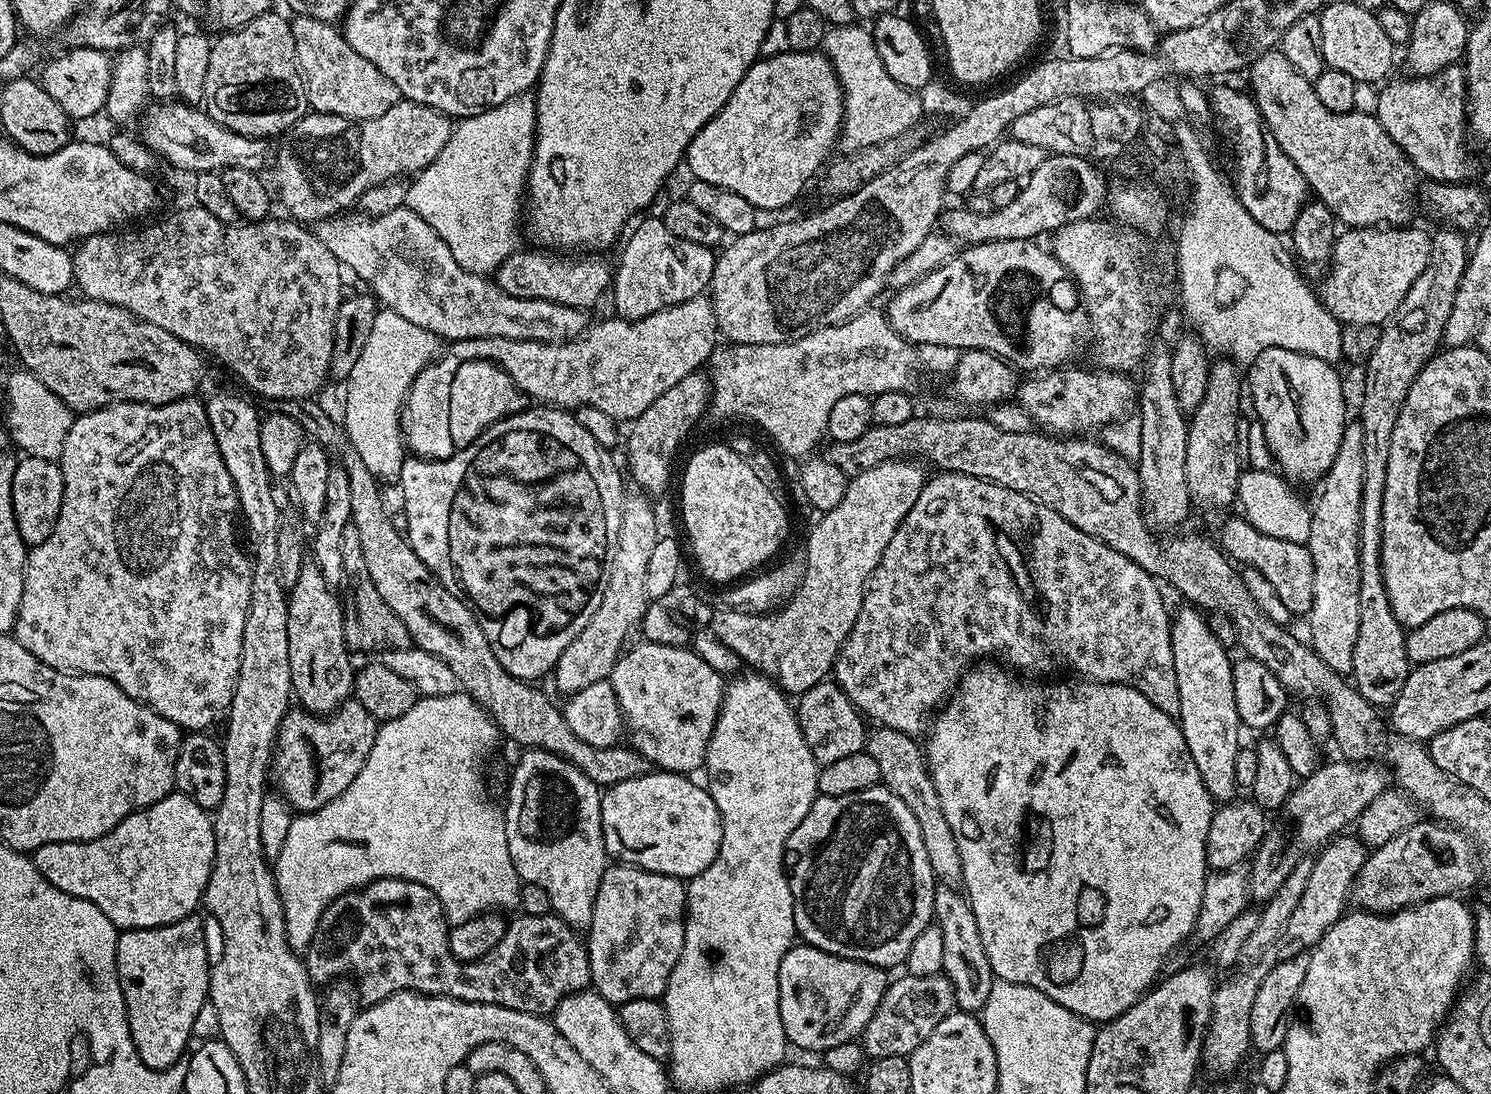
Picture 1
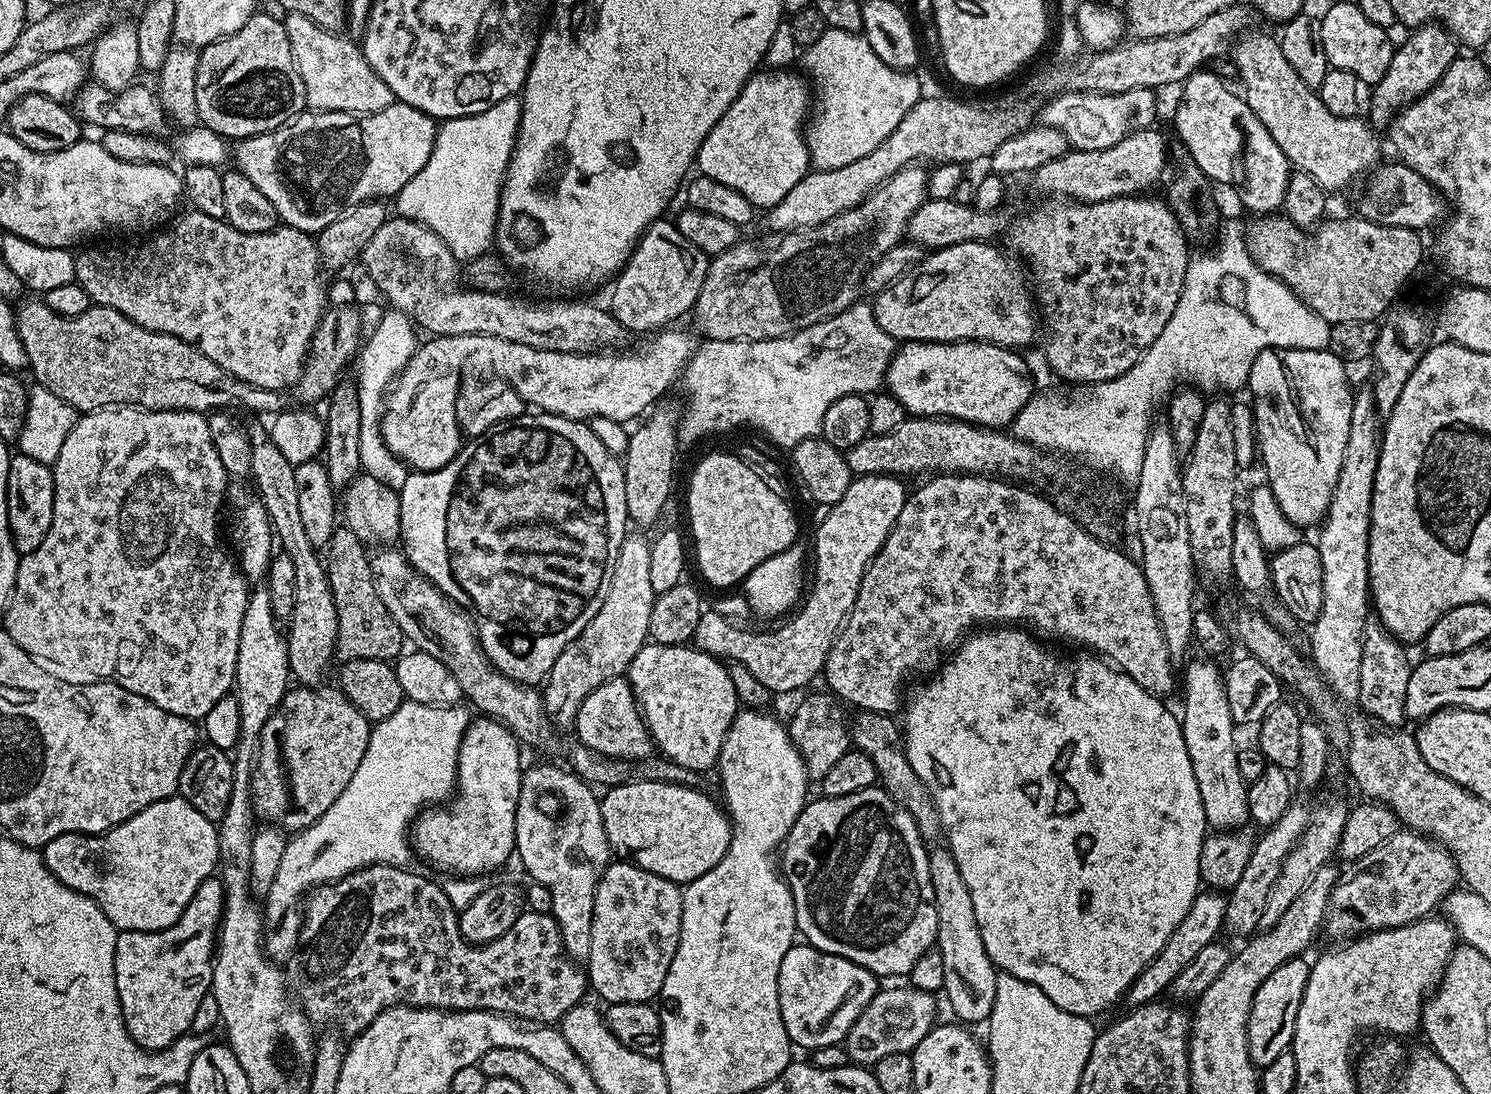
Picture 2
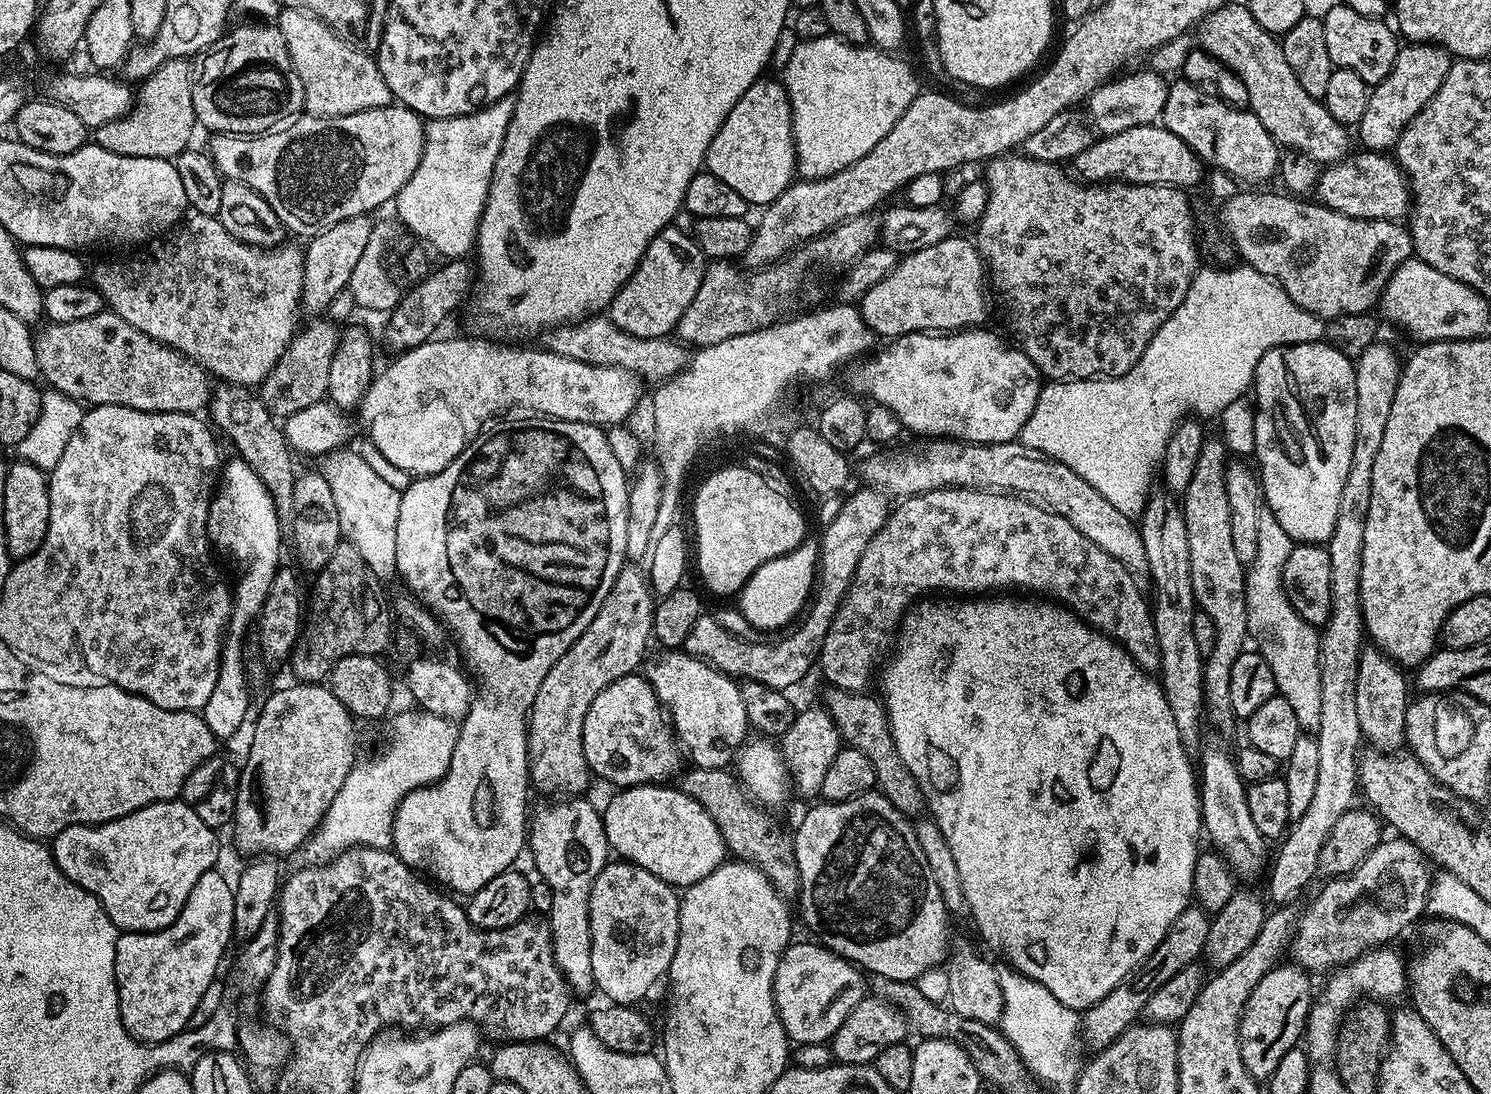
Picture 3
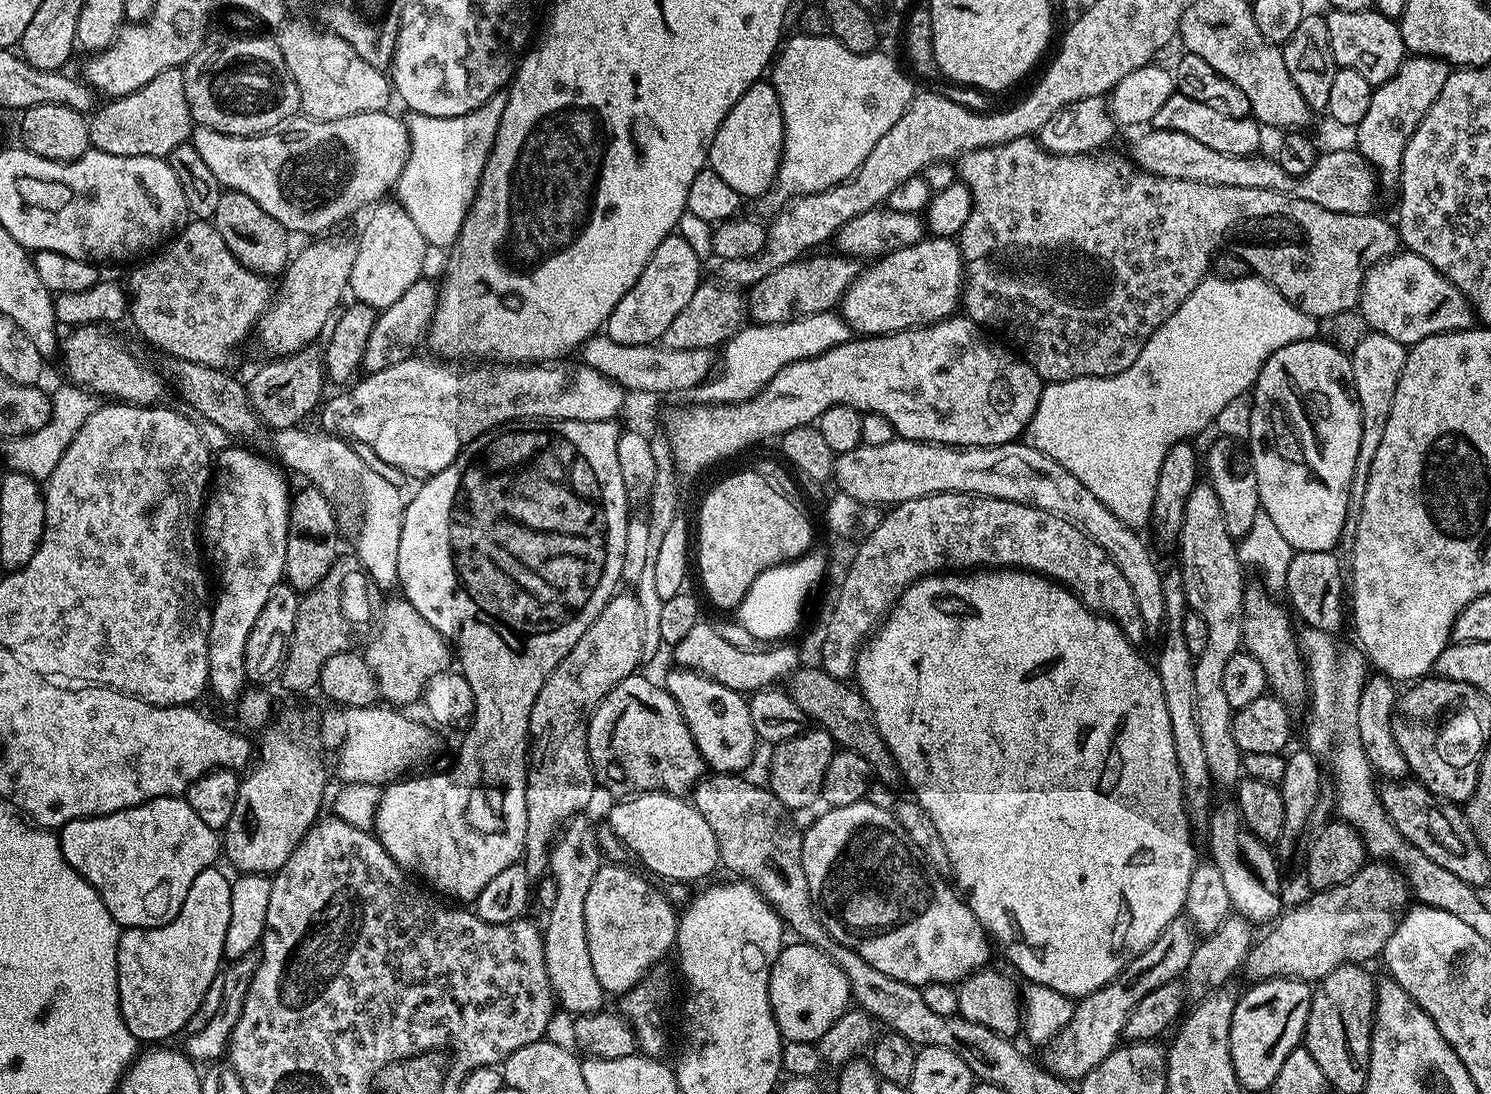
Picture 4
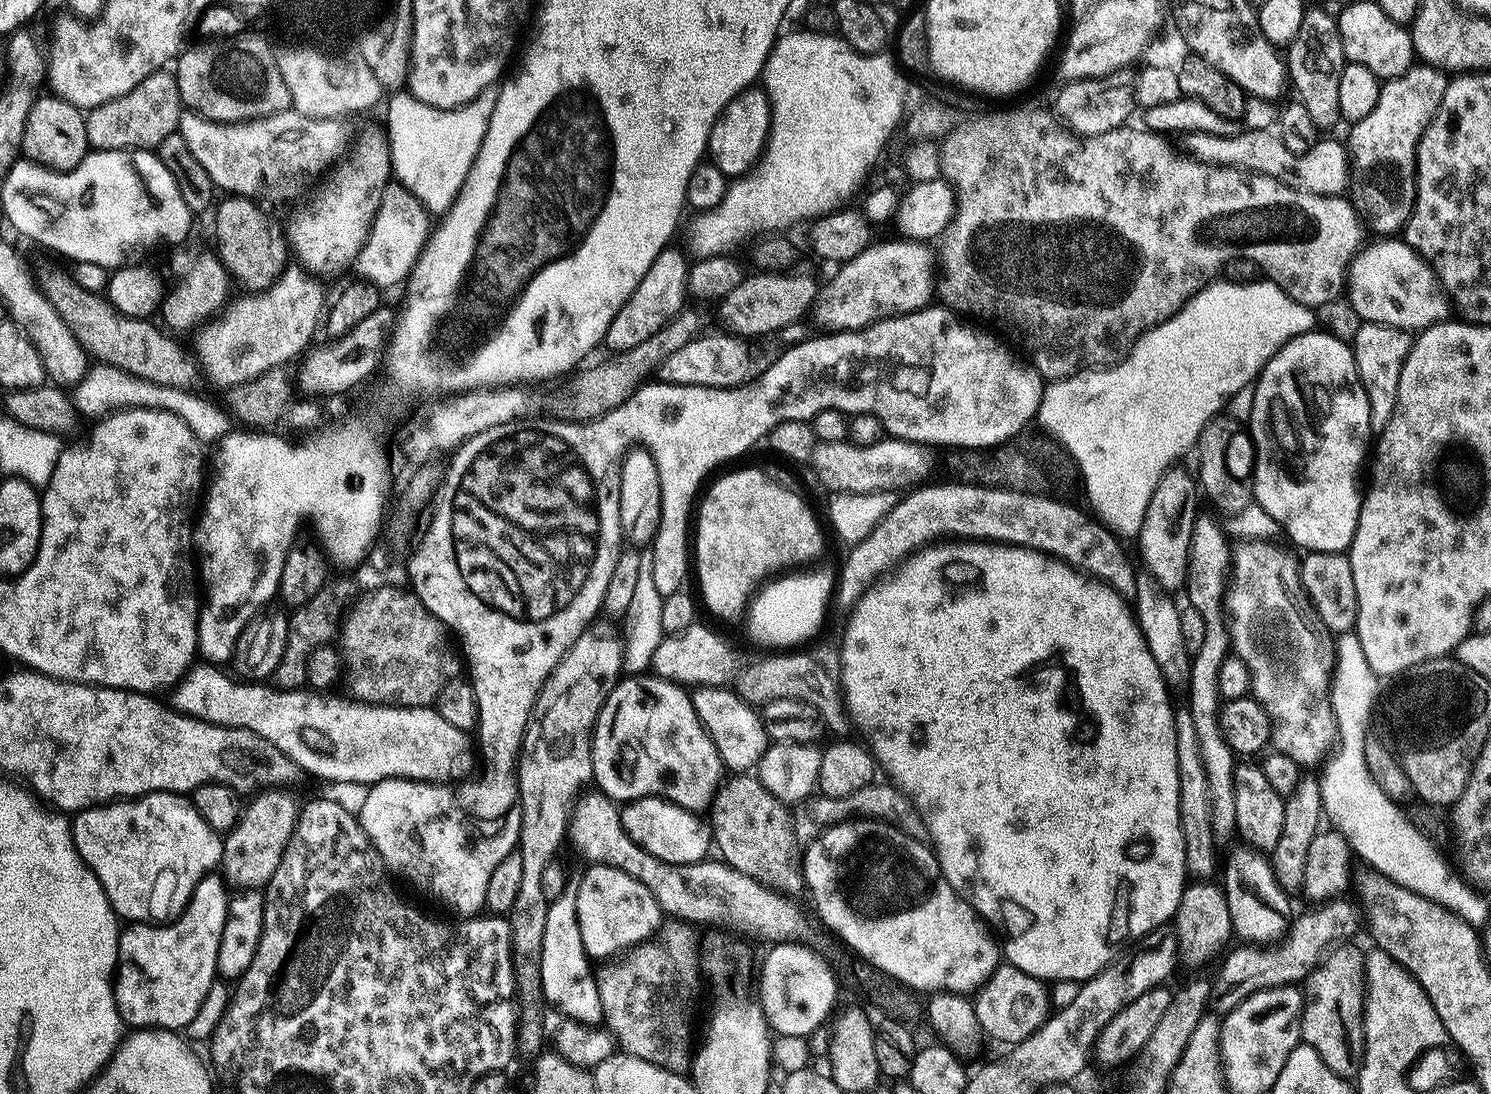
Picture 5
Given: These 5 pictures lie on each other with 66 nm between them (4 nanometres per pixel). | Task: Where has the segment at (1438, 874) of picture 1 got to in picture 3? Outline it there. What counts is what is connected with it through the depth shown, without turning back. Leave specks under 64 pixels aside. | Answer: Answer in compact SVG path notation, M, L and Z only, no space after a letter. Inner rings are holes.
M1381 839L1380 845L1370 850L1370 854L1366 854L1366 858L1362 858L1362 862L1350 874L1329 879L1325 883L1328 885L1313 898L1305 912L1299 915L1290 954L1291 957L1294 956L1293 961L1306 972L1328 974L1354 962L1374 948L1391 945L1395 936L1402 935L1416 919L1419 921L1425 915L1428 891L1434 875L1430 861L1409 840L1391 839Z

